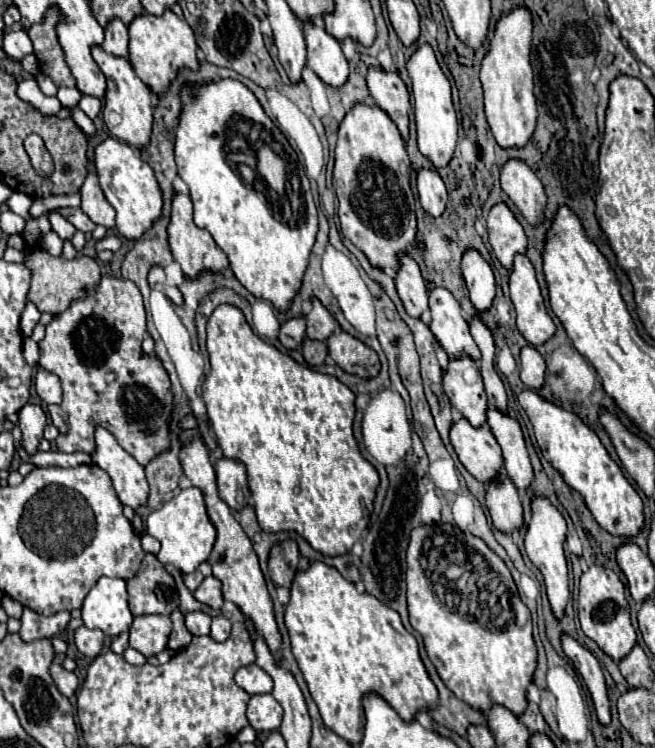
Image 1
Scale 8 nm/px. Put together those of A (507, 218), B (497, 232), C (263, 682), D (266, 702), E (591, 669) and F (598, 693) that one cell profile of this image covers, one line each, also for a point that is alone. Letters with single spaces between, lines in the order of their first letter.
A B
C
D
E F

